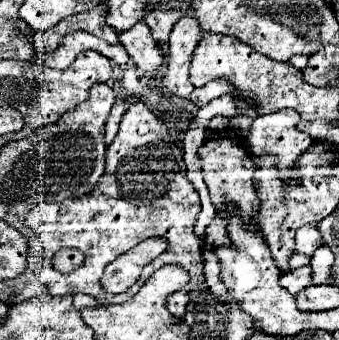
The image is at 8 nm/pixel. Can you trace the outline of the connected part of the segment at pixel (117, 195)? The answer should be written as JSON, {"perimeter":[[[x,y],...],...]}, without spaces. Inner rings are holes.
{"perimeter":[[[139,101],[133,103],[125,111],[121,125],[145,125],[145,129],[141,129],[141,133],[129,133],[129,137],[127,133],[119,133],[113,139],[113,143],[107,147],[105,173],[101,175],[97,189],[93,189],[89,197],[69,199],[61,203],[37,203],[27,215],[25,225],[33,229],[43,243],[43,261],[35,274],[38,279],[45,281],[49,295],[87,293],[95,297],[101,305],[125,303],[139,291],[139,287],[145,283],[145,273],[149,275],[151,269],[143,271],[137,283],[127,289],[127,293],[109,297],[99,287],[105,265],[149,237],[165,237],[169,243],[173,243],[173,261],[185,267],[191,275],[189,285],[167,299],[169,311],[175,317],[183,319],[185,307],[189,303],[189,291],[205,283],[203,249],[199,237],[195,235],[195,221],[201,213],[199,193],[187,179],[181,149],[173,143],[173,137],[169,135],[165,123],[155,117],[149,107]],[[63,247],[77,247],[81,253],[85,253],[83,265],[77,267],[73,273],[61,273],[53,269],[51,259]]]}

